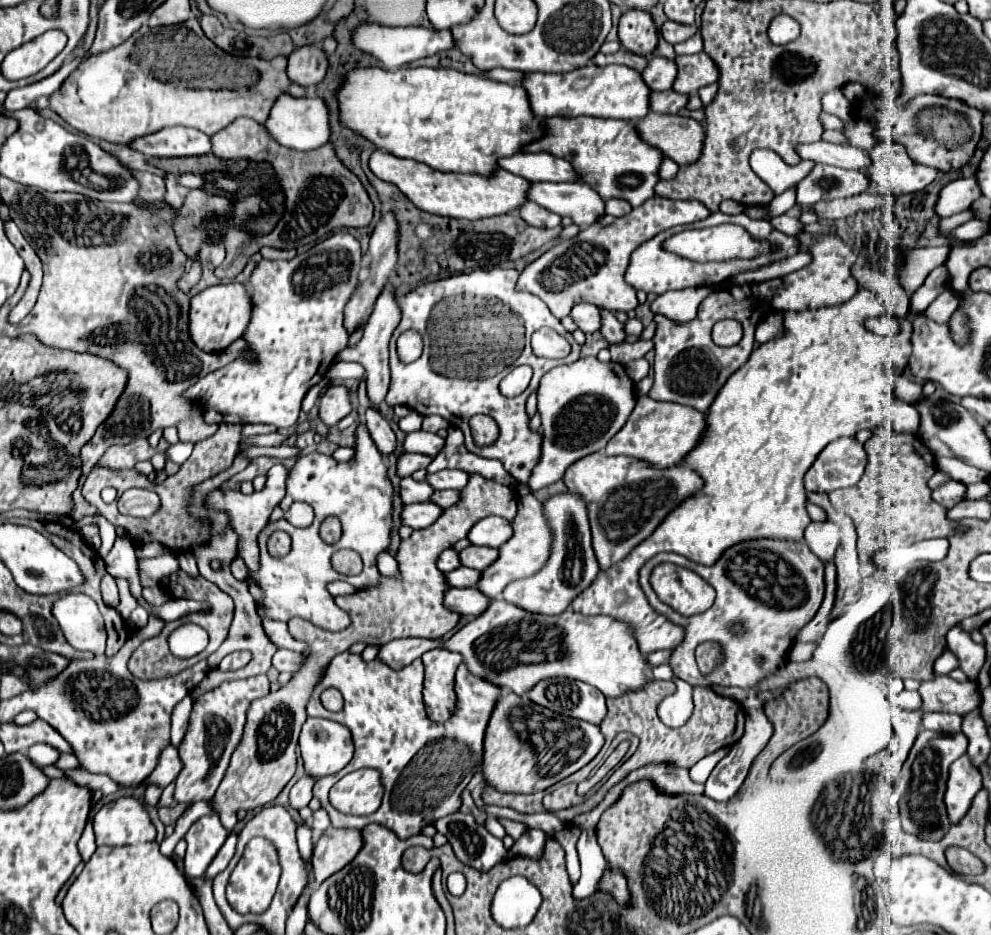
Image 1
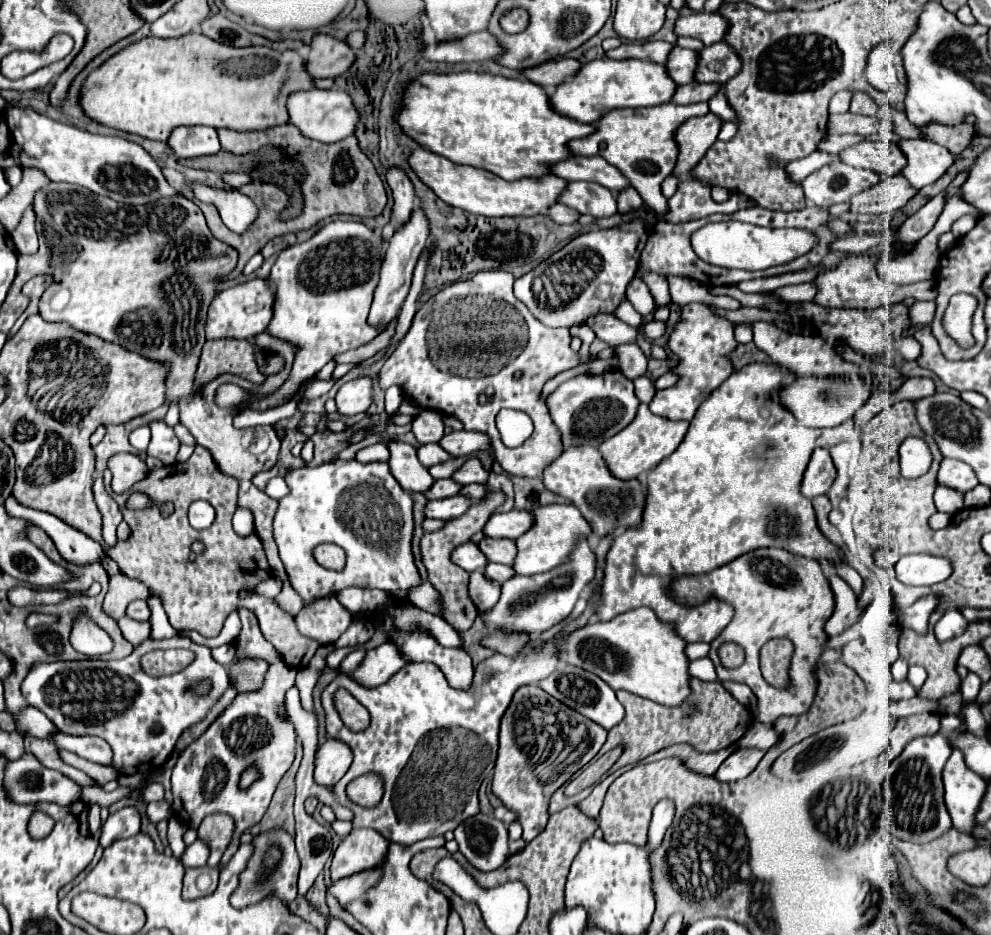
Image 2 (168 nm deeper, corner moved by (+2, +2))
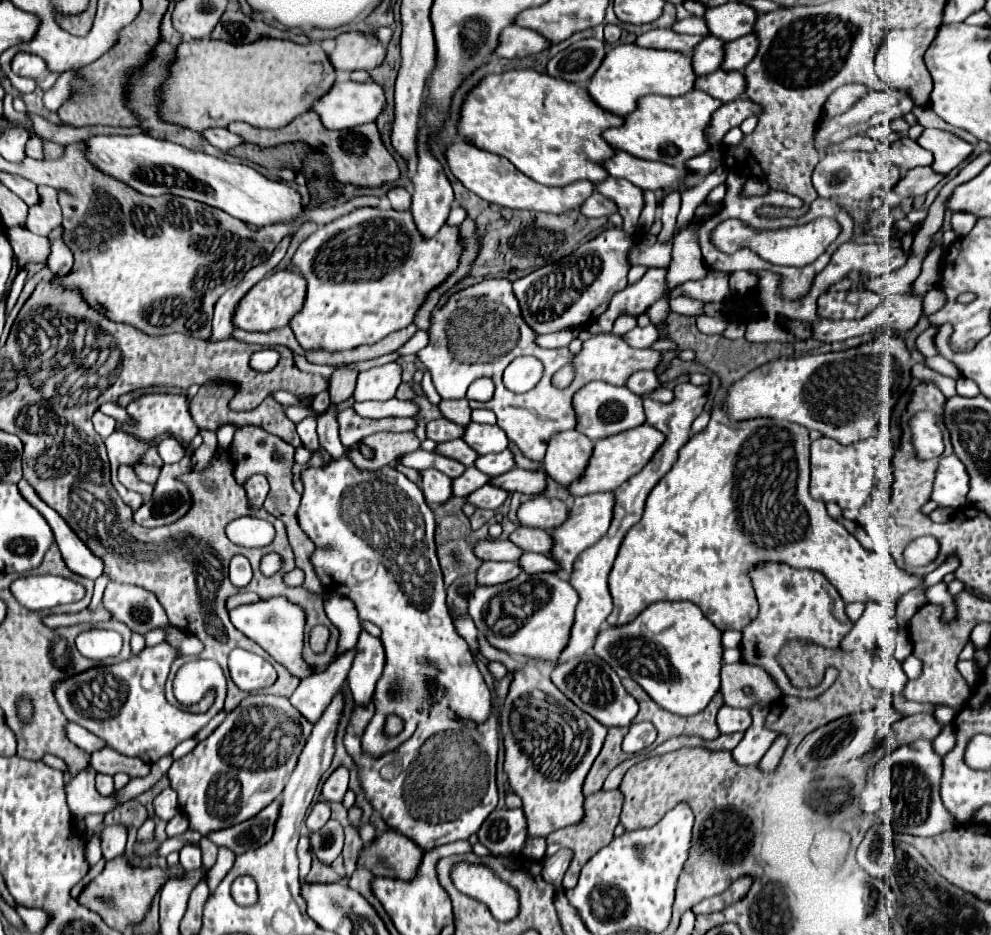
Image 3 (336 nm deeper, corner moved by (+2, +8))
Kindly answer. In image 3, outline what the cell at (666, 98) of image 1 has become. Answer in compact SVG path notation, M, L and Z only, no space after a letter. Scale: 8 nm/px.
M716 70L712 74L700 76L696 80L694 88L710 94L712 98L716 98L720 102L732 102L744 92L744 76L742 76L742 72Z

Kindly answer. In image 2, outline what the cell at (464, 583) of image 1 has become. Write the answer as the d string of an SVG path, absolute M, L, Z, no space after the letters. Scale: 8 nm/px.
M492 562L484 568L484 574L486 574L488 578L500 582L500 584L502 584L504 580L510 580L510 578L516 576L516 572L512 572L512 566L506 566L506 564L492 564Z

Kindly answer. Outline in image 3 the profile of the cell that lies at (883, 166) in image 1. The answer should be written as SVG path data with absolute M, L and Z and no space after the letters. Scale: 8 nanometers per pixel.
M924 130L916 138L916 142L934 154L934 162L930 164L930 168L936 170L938 174L948 174L962 160L966 160L974 150L972 144L944 130Z

